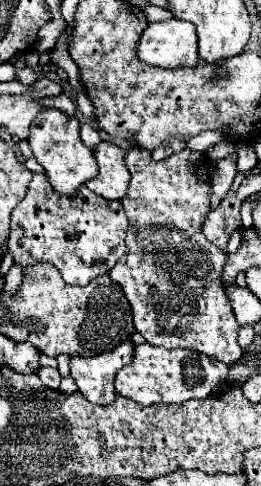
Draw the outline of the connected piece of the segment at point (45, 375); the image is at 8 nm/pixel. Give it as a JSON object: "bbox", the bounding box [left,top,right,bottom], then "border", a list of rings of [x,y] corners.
{"bbox":[39,368,61,390],"border":[[[41,368],[41,370],[39,370],[39,378],[41,378],[41,382],[43,382],[47,388],[53,388],[53,390],[59,388],[61,376],[59,376],[57,368]]]}

